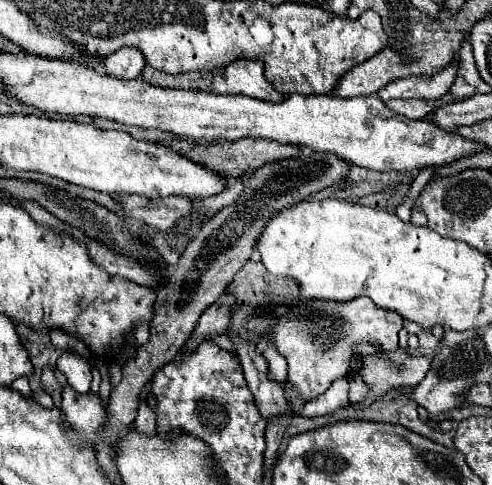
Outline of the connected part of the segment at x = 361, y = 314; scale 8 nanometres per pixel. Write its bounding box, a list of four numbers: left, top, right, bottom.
[247,296,405,398]

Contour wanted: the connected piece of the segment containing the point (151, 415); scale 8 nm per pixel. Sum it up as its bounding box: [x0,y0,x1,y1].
[135,400,155,434]

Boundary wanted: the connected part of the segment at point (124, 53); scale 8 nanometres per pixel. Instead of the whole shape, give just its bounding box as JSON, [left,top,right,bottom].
[105,46,145,78]

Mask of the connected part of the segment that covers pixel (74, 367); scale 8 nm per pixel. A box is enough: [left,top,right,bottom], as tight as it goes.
[57,352,91,392]

